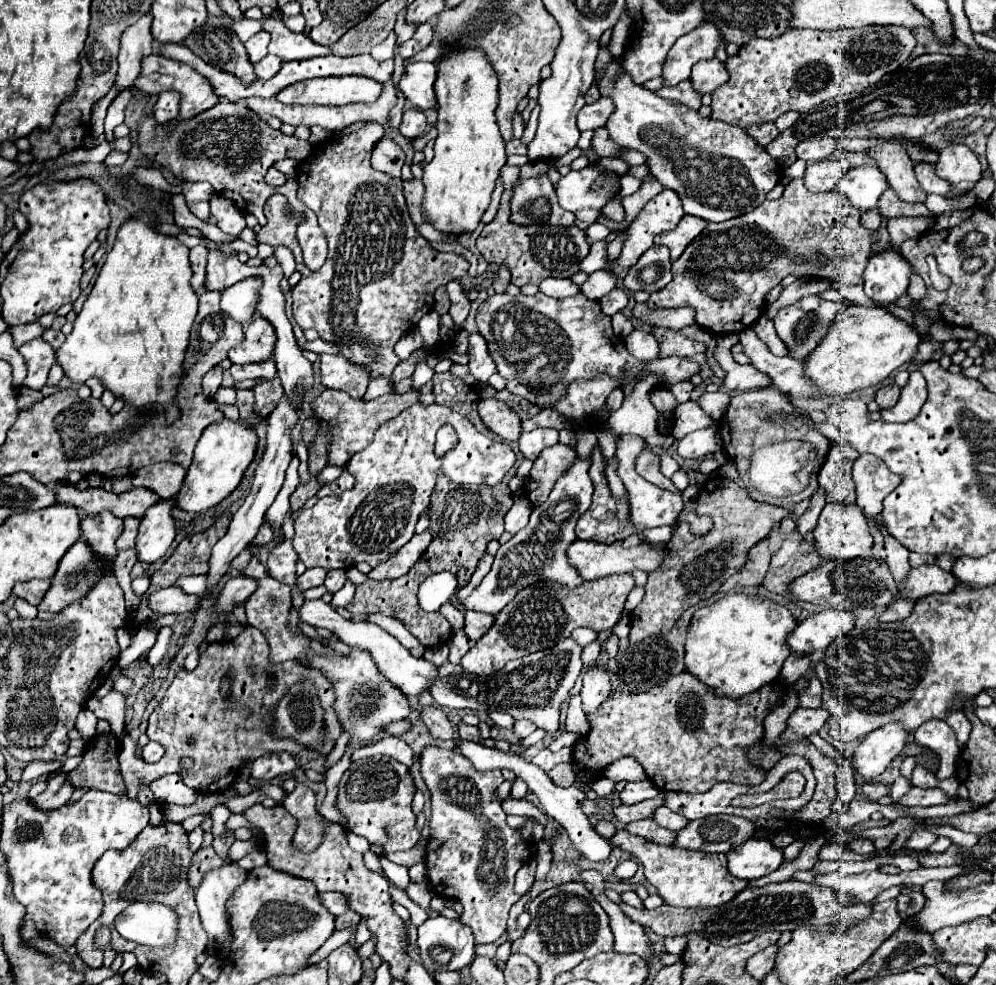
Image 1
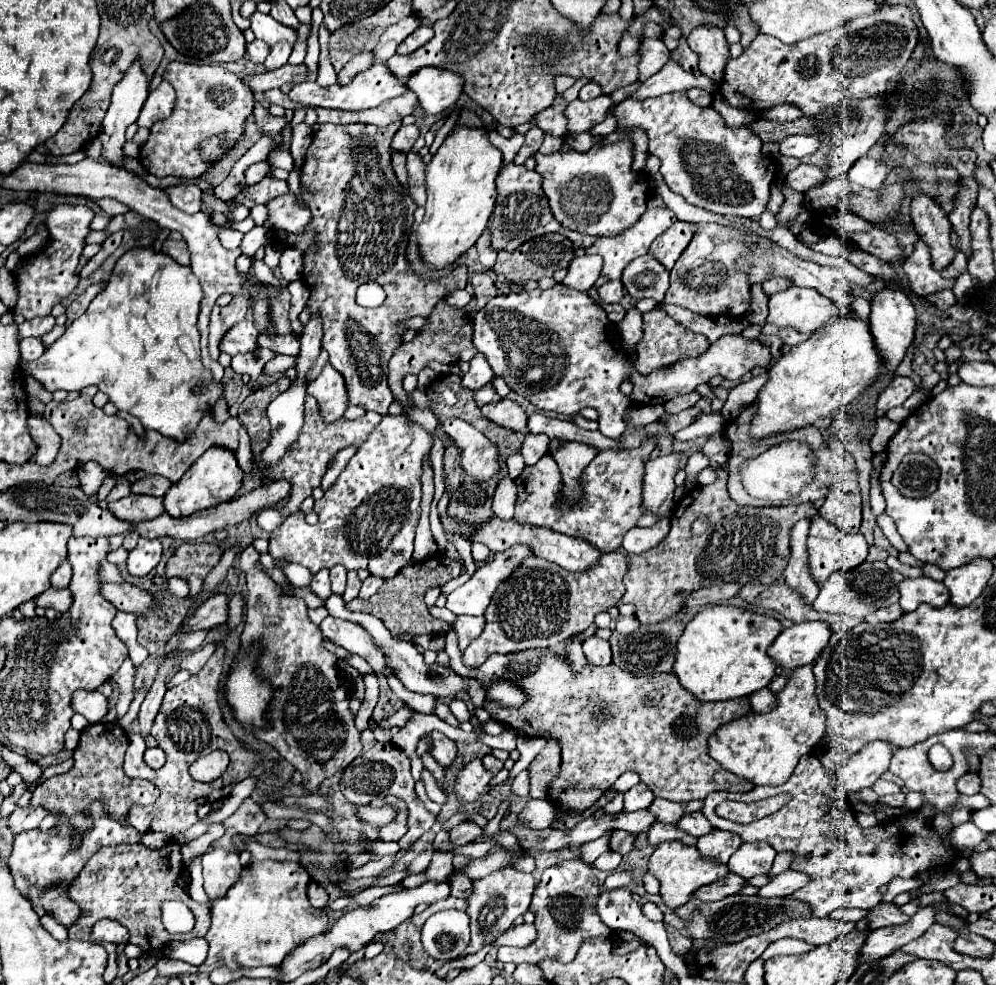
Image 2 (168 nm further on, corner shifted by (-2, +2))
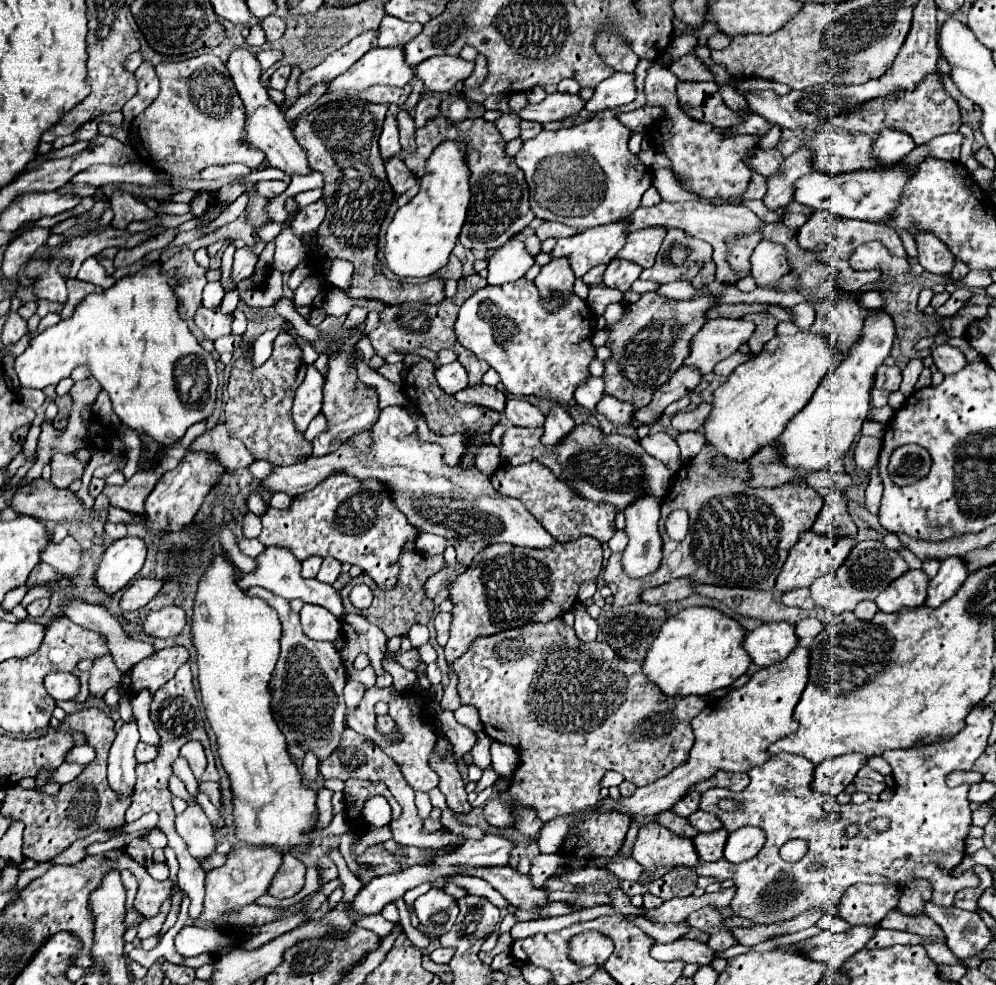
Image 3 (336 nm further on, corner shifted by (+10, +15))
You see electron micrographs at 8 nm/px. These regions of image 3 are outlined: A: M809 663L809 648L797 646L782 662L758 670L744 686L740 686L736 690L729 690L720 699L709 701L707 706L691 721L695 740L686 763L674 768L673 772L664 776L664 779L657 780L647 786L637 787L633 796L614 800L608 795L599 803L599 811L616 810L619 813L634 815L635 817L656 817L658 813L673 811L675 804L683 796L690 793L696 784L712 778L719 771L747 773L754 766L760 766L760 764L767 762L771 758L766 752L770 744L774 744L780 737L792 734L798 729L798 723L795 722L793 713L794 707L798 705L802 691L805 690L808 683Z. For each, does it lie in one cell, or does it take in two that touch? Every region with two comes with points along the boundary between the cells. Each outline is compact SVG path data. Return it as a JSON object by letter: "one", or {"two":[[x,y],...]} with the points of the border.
{"A":"one"}

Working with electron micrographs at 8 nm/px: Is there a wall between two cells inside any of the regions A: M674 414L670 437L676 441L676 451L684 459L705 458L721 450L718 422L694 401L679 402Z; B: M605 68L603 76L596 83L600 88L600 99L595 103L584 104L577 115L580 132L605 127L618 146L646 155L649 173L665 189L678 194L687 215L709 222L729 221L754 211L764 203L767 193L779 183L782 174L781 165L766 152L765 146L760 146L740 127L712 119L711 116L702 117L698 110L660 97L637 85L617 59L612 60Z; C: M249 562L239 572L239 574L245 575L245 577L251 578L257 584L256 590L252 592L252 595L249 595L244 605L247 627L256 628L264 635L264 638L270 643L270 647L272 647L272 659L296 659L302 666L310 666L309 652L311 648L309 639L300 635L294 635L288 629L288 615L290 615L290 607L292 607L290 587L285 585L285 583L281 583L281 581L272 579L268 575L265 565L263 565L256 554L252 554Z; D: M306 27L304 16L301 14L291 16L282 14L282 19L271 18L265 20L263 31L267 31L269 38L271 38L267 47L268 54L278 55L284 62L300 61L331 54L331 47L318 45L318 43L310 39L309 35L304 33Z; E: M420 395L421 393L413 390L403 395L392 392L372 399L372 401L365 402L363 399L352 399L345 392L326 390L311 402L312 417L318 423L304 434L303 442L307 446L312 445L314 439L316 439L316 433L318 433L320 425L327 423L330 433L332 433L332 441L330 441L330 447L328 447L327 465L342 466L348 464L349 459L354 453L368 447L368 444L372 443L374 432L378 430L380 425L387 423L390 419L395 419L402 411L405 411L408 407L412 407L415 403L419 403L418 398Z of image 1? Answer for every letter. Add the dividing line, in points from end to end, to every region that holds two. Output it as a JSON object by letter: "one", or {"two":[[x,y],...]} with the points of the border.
{"A":{"two":[[717,424],[713,423],[710,426],[696,429],[676,441]]},"B":{"two":[[601,96],[606,95],[614,105],[605,126]]},"C":"one","D":{"two":[[280,20],[292,31],[303,33]]},"E":"one"}

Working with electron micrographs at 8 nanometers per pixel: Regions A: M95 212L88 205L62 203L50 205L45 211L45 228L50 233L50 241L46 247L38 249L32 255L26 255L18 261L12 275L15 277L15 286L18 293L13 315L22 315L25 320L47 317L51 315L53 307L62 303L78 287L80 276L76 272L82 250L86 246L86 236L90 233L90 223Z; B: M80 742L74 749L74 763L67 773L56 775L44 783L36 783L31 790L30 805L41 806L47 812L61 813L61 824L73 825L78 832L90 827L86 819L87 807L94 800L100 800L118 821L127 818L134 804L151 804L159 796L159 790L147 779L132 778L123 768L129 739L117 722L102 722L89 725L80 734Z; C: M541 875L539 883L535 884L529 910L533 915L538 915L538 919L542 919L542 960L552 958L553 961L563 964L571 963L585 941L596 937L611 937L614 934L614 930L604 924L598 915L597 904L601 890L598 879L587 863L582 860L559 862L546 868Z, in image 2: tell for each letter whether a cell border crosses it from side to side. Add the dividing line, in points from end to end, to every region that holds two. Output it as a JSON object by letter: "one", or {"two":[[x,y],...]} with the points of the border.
{"A":"one","B":"one","C":"one"}

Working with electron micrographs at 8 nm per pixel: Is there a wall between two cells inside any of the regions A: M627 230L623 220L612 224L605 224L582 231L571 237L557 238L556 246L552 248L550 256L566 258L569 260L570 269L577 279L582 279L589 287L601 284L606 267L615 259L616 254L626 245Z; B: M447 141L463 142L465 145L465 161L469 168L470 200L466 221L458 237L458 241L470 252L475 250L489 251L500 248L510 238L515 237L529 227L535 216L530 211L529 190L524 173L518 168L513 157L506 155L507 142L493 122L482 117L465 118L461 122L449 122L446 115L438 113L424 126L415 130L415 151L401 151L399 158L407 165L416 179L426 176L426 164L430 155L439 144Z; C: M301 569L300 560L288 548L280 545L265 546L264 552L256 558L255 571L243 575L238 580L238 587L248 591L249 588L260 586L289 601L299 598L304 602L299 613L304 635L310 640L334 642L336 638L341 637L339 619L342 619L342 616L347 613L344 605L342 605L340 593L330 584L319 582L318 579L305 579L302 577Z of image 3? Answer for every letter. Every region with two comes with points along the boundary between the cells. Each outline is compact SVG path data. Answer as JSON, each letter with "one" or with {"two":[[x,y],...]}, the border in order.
{"A":{"two":[[606,265],[593,265],[582,278]]},"B":"one","C":{"two":[[304,603],[322,605],[338,619]]}}

